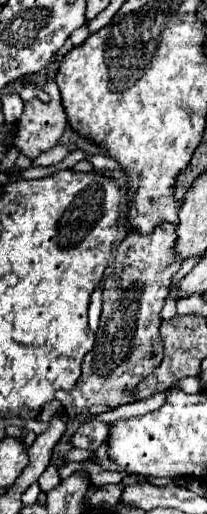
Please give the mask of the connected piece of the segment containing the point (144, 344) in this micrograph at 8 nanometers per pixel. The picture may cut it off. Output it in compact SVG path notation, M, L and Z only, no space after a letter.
M161 224L155 228L153 234L127 234L127 238L117 246L115 264L111 274L103 282L103 312L101 312L101 324L95 332L95 344L91 352L83 358L83 374L77 380L75 388L71 392L61 392L61 402L69 400L67 416L67 432L61 438L61 442L55 446L49 468L41 474L39 486L41 490L49 492L55 488L59 478L59 468L65 464L61 454L71 450L69 436L85 424L87 418L113 410L119 404L127 404L129 396L125 388L137 386L141 380L145 380L163 360L163 340L159 336L161 326L161 310L165 304L165 298L169 294L171 278L177 274L181 260L171 260L171 248L175 248L175 226L173 224Z

